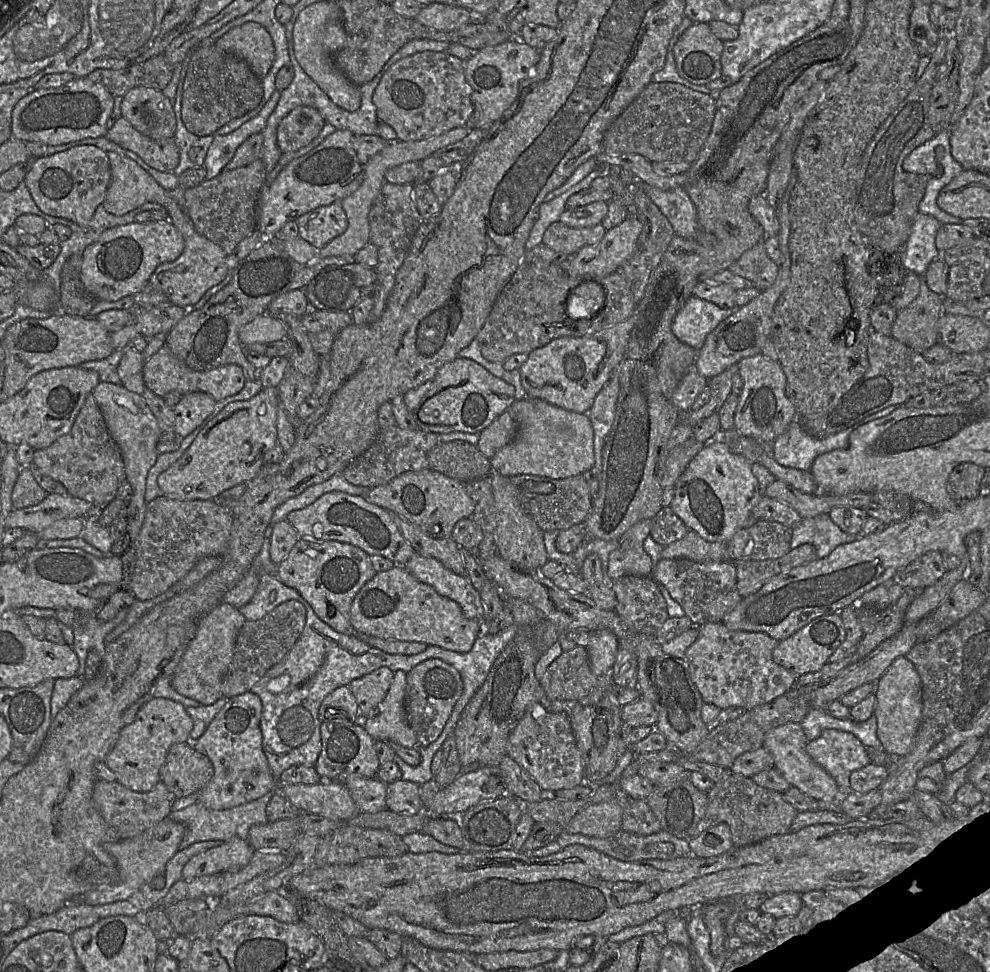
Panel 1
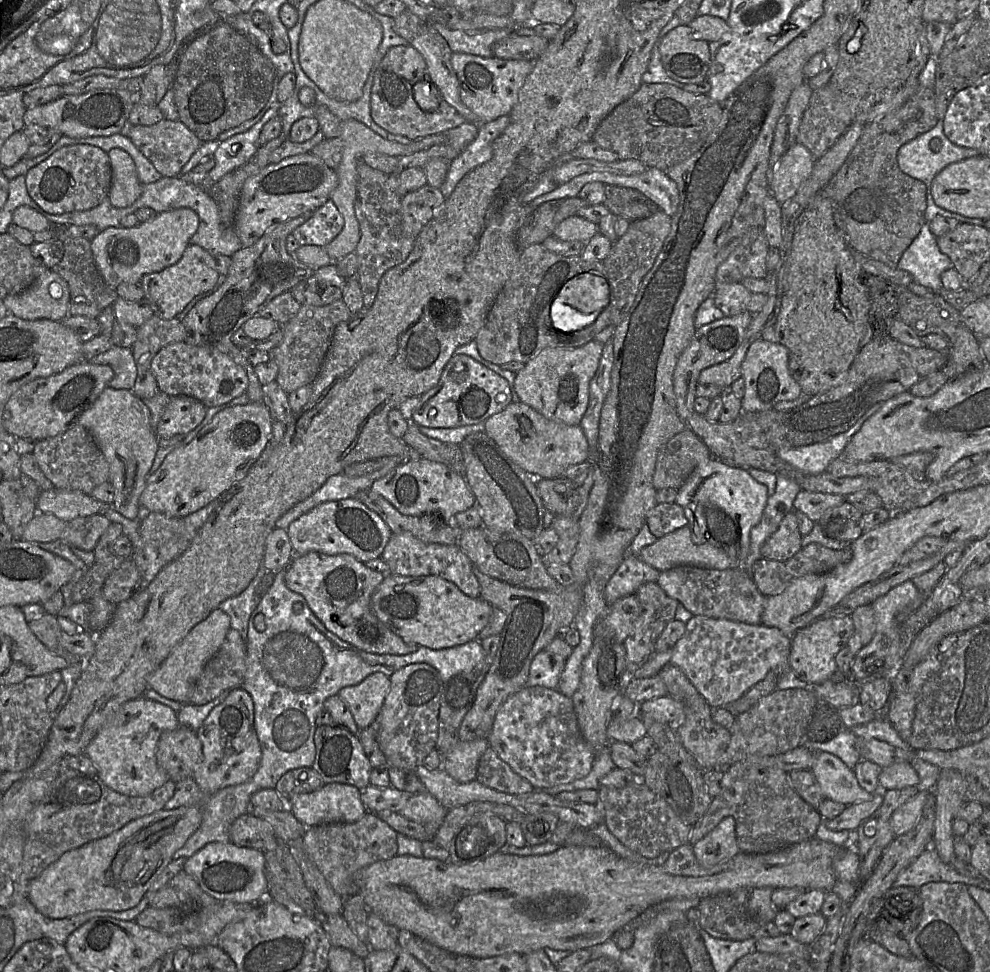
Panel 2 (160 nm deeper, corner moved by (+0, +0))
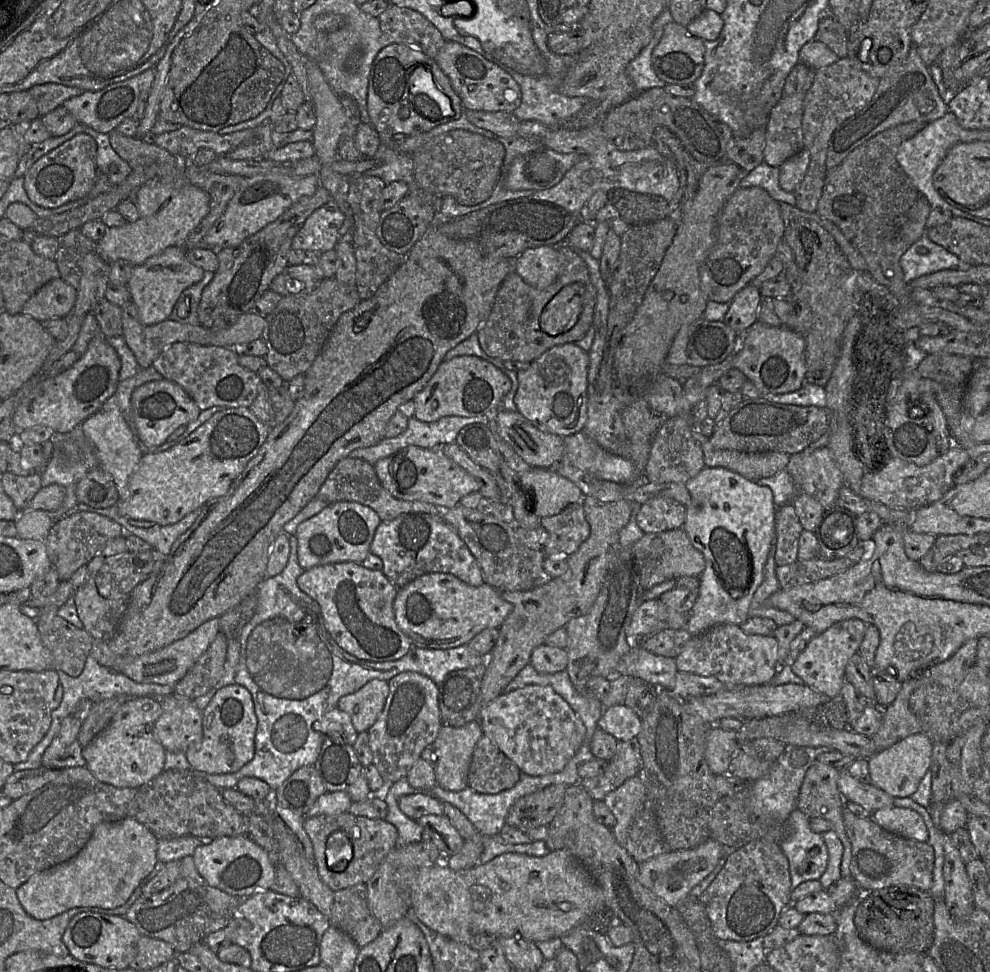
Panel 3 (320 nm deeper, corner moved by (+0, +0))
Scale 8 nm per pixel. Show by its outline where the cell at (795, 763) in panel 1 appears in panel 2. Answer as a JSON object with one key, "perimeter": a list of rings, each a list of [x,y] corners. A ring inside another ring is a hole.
{"perimeter":[[[812,751],[814,762],[810,771],[818,781],[826,799],[851,805],[868,801],[874,793],[864,790],[852,769],[837,756],[828,752]]]}

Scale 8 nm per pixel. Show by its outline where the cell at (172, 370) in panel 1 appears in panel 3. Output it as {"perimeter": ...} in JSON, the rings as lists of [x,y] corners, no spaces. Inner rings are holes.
{"perimeter":[[[178,342],[163,349],[152,367],[163,378],[182,387],[201,411],[213,406],[249,408],[262,389],[262,382],[257,373],[239,364],[238,357],[234,348]]]}

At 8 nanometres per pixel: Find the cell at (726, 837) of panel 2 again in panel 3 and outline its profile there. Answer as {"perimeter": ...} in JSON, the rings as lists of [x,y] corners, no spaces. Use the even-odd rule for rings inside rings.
{"perimeter":[[[709,838],[695,848],[687,850],[669,850],[653,857],[638,866],[640,883],[664,903],[675,907],[679,901],[689,896],[690,891],[707,877],[725,854],[725,846]]]}

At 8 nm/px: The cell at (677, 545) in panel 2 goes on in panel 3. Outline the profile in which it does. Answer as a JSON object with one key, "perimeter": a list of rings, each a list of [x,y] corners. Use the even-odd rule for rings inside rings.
{"perimeter":[[[682,528],[657,533],[645,533],[630,546],[616,550],[607,569],[600,593],[591,609],[584,615],[571,619],[565,628],[568,643],[566,670],[574,688],[585,693],[587,682],[595,676],[610,679],[616,674],[621,658],[632,646],[626,629],[633,614],[643,602],[643,594],[664,581],[690,576],[700,577],[706,568],[703,553],[696,549]]]}

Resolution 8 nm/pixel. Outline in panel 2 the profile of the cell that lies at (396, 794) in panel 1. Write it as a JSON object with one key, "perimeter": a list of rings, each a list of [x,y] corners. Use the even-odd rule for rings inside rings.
{"perimeter":[[[426,790],[411,794],[399,811],[405,818],[420,824],[433,820],[443,821],[447,810]]]}

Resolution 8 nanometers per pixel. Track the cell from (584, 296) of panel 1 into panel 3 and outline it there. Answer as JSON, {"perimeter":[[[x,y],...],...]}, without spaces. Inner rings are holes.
{"perimeter":[[[575,282],[564,286],[544,307],[540,327],[550,336],[568,332],[576,324],[583,307],[585,286]]]}

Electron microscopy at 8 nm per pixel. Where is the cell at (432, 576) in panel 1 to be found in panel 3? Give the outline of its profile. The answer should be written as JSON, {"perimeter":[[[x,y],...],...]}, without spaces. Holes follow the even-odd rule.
{"perimeter":[[[424,513],[403,514],[391,521],[383,521],[378,526],[370,546],[372,554],[383,562],[383,574],[399,589],[416,578],[429,573],[448,573],[470,586],[481,586],[485,583],[477,560],[461,539],[456,530],[441,517]]]}

